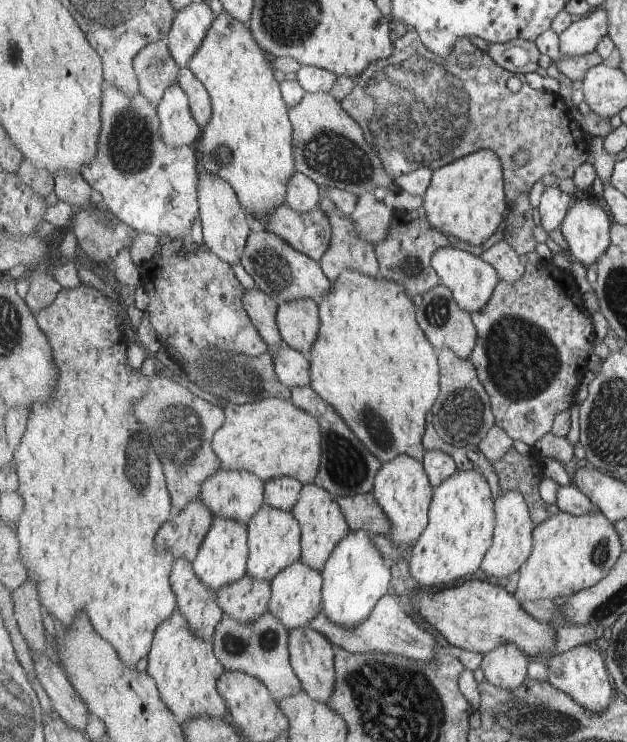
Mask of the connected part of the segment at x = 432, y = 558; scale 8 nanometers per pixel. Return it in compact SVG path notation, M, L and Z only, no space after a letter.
M457 470L449 476L433 492L433 501L429 510L429 525L423 532L417 544L412 549L411 559L408 561L410 575L420 586L429 589L443 589L455 586L455 582L463 582L471 574L481 569L485 556L493 547L495 533L496 502L491 498L491 486L487 478L479 470Z

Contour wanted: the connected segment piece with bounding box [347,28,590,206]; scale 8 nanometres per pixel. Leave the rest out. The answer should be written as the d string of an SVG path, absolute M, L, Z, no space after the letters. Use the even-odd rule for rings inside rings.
M415 28L408 29L404 36L394 39L394 54L373 62L357 78L353 92L347 96L349 116L355 116L355 120L365 128L365 138L381 158L387 175L394 180L423 166L435 171L479 150L493 150L504 166L505 194L509 206L512 206L519 194L527 196L545 174L555 175L557 179L573 179L576 171L589 160L590 147L586 144L588 136L571 118L563 98L531 88L525 74L515 74L502 68L487 52L476 49L469 38L459 38L455 42L449 60L433 54L423 44ZM464 53L471 56L470 68L461 68L461 64L457 63L458 57ZM515 76L522 82L517 92L509 88L509 80ZM519 151L529 156L523 165L515 164L513 160Z

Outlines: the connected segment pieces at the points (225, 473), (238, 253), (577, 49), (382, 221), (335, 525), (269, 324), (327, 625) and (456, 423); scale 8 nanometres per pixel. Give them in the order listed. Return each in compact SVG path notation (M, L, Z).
M221 469L203 484L200 497L205 502L205 506L211 510L214 518L225 516L225 518L234 518L239 522L247 523L264 504L264 482L257 474L247 470Z
M199 160L199 190L200 218L204 232L204 243L208 248L231 266L242 264L241 258L245 254L245 248L251 234L251 226L247 222L247 213L239 202L237 192L227 180L221 180L221 176L211 174L203 168Z
M599 8L590 16L573 23L560 34L560 54L577 57L591 54L597 50L601 38L608 33L608 11Z
M365 194L360 198L351 220L355 222L359 238L376 245L383 242L389 232L392 211L383 201L379 202L375 194Z
M316 483L302 486L298 504L294 507L293 514L301 524L302 532L302 561L311 566L313 570L323 573L326 564L331 558L335 548L349 536L351 530L337 498L327 492L325 488Z
M257 287L255 290L246 290L243 305L261 338L267 342L269 354L277 356L279 348L285 344L278 326L277 300Z
M391 591L377 602L376 607L373 608L373 614L359 626L353 628L339 626L331 622L325 616L325 612L321 611L317 620L311 622L311 627L327 637L333 646L342 647L353 654L385 652L393 656L405 656L417 662L431 662L437 656L438 645L435 638L427 630L423 630L421 625L415 624L415 620L411 620L411 616L401 608L399 600Z
M451 348L439 353L441 393L430 415L437 433L447 444L458 448L475 447L496 425L489 394L477 374L473 359L459 358Z

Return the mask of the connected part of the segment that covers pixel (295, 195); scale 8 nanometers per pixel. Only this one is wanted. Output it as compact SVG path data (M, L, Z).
M297 171L289 180L287 203L299 214L316 210L322 195L321 186L301 172Z

